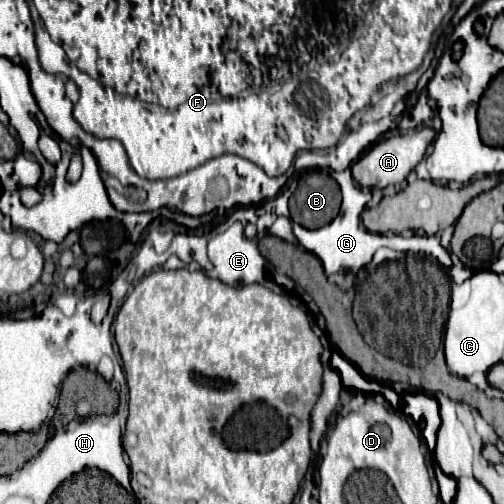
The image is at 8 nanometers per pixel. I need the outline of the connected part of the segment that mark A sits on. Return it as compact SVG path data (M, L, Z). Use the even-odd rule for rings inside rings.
M423 126L419 132L415 134L401 134L401 136L391 136L385 138L381 142L377 142L373 148L369 148L351 168L353 178L361 184L361 186L369 186L369 188L387 188L387 186L397 186L401 184L409 172L415 170L415 166L425 158L429 144L435 140L437 130L433 126Z

